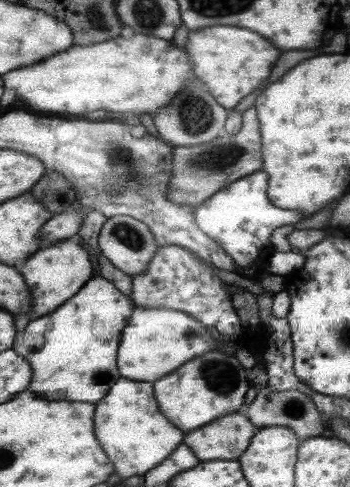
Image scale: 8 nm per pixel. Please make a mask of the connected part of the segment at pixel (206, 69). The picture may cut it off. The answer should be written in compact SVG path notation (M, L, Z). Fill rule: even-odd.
M218 25L189 31L189 37L184 48L191 54L192 64L195 64L195 76L204 83L210 92L218 99L218 103L226 109L234 109L242 98L252 93L273 70L279 50L273 48L265 38L259 38L259 34L245 30L245 28L235 28L235 26Z

